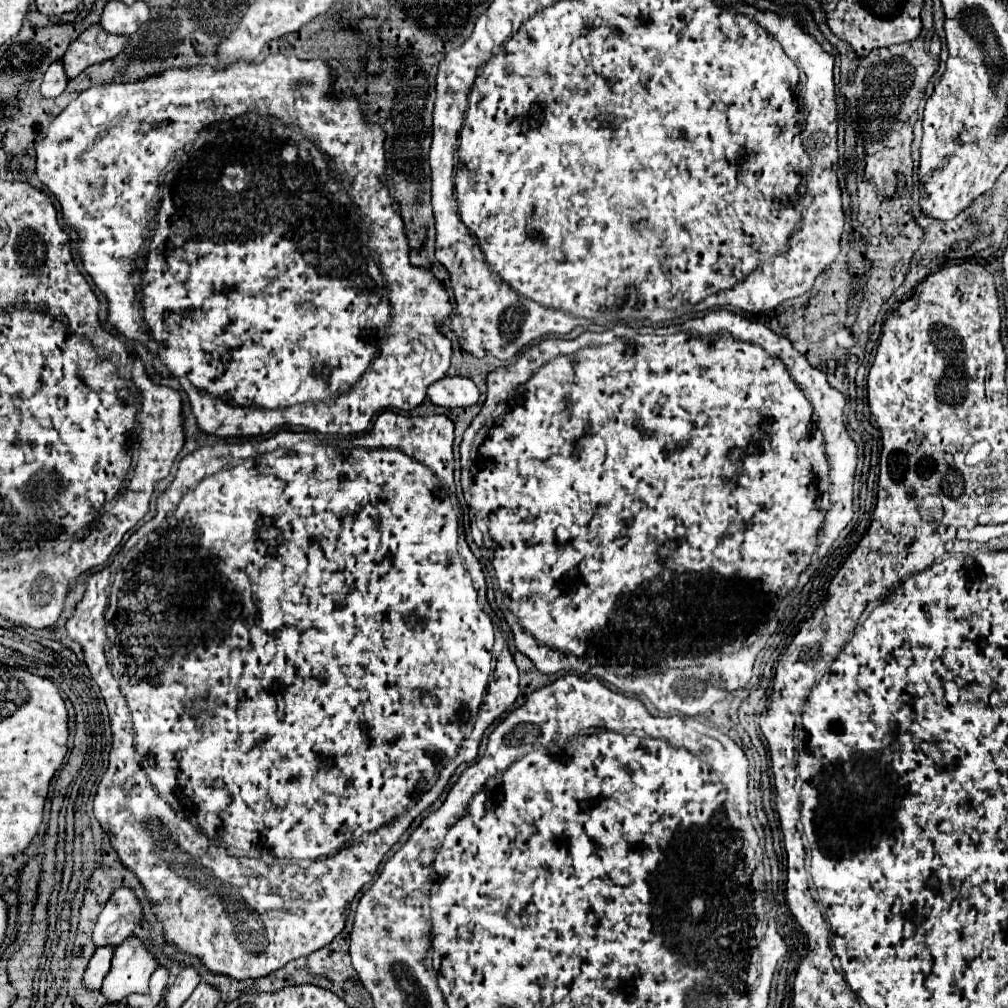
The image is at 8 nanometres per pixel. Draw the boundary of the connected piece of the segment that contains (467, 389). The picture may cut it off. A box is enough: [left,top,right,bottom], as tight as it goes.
[427,376,479,408]

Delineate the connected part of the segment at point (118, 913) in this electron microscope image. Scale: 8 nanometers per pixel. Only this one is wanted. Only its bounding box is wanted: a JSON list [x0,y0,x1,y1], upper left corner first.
[93,886,143,946]

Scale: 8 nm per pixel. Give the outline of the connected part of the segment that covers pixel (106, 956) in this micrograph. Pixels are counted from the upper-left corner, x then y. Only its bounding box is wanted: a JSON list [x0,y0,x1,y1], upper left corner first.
[85,948,113,990]

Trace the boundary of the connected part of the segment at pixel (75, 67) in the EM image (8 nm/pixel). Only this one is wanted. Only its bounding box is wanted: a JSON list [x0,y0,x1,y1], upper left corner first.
[63,24,127,78]

